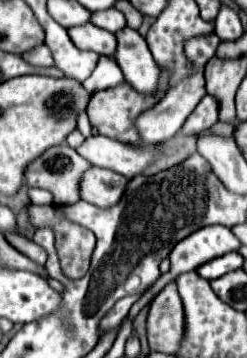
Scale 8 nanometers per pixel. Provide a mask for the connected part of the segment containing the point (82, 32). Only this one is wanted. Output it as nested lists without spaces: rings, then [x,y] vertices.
[[[95,24],[75,26],[75,28],[69,28],[67,32],[69,32],[69,38],[73,40],[73,44],[81,50],[93,50],[103,56],[115,54],[115,48],[117,48],[115,34],[111,34],[103,28],[97,28]]]

